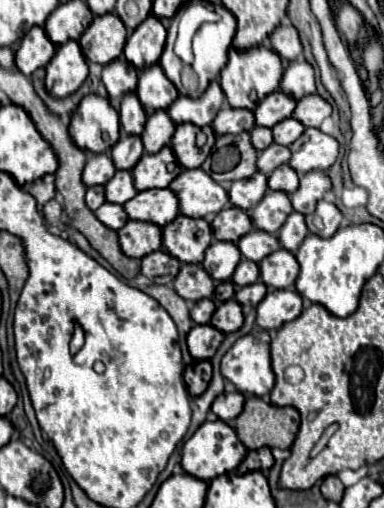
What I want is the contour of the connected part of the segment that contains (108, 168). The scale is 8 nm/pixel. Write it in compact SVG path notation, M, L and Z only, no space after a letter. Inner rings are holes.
M95 154L87 164L85 164L85 170L83 170L83 184L89 188L89 186L101 186L101 184L107 184L113 174L115 174L115 166L111 162L111 158L107 154Z

